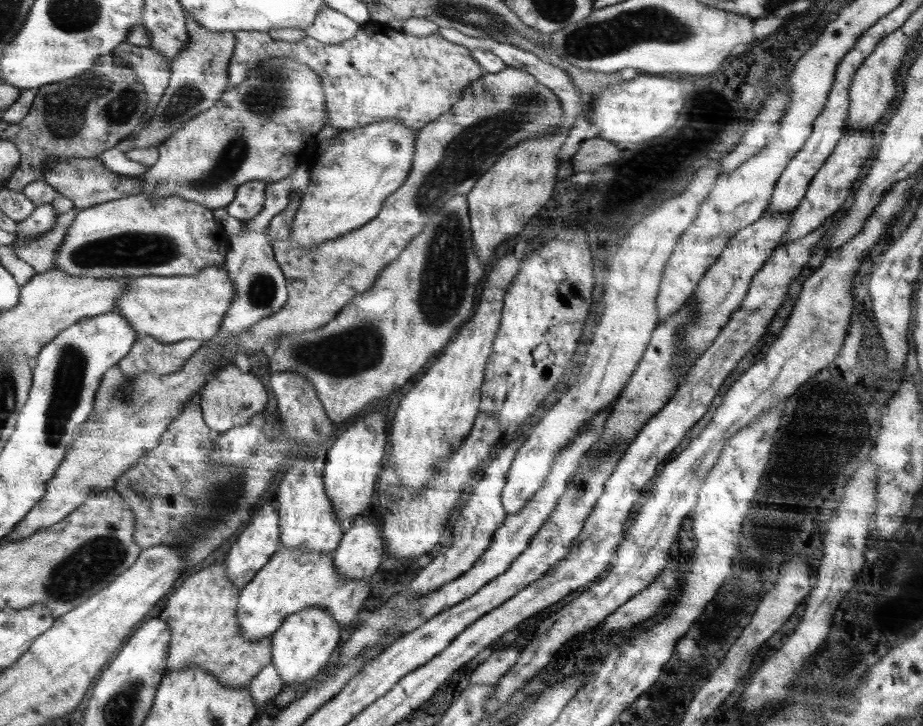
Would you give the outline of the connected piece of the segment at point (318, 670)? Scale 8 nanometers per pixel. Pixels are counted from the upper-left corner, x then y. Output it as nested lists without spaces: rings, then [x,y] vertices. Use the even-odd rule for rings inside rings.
[[[313,607],[301,610],[292,614],[278,629],[271,637],[271,662],[284,686],[314,681],[330,664],[330,656],[338,651],[341,628],[325,610]]]

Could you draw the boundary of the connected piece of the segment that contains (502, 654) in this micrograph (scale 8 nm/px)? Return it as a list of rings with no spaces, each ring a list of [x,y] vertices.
[[[508,645],[499,650],[494,650],[484,662],[476,667],[474,674],[470,676],[470,684],[498,682],[504,674],[509,672],[510,667],[518,661],[521,649],[514,645]]]

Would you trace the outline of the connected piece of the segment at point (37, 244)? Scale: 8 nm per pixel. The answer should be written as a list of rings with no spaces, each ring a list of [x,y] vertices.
[[[72,209],[57,218],[57,226],[45,235],[38,236],[30,242],[19,244],[15,254],[24,263],[32,266],[36,273],[46,273],[57,268],[57,254],[64,246],[69,228],[76,222],[79,209]]]

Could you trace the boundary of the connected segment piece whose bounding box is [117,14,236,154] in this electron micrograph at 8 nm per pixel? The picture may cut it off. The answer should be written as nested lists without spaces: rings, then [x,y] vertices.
[[[190,14],[185,16],[185,28],[190,40],[171,63],[169,83],[162,98],[154,106],[154,116],[148,123],[141,124],[132,136],[128,136],[117,145],[124,154],[130,150],[160,147],[188,120],[212,108],[227,89],[228,65],[236,44],[234,32],[208,31],[200,23],[196,23],[196,19]]]

